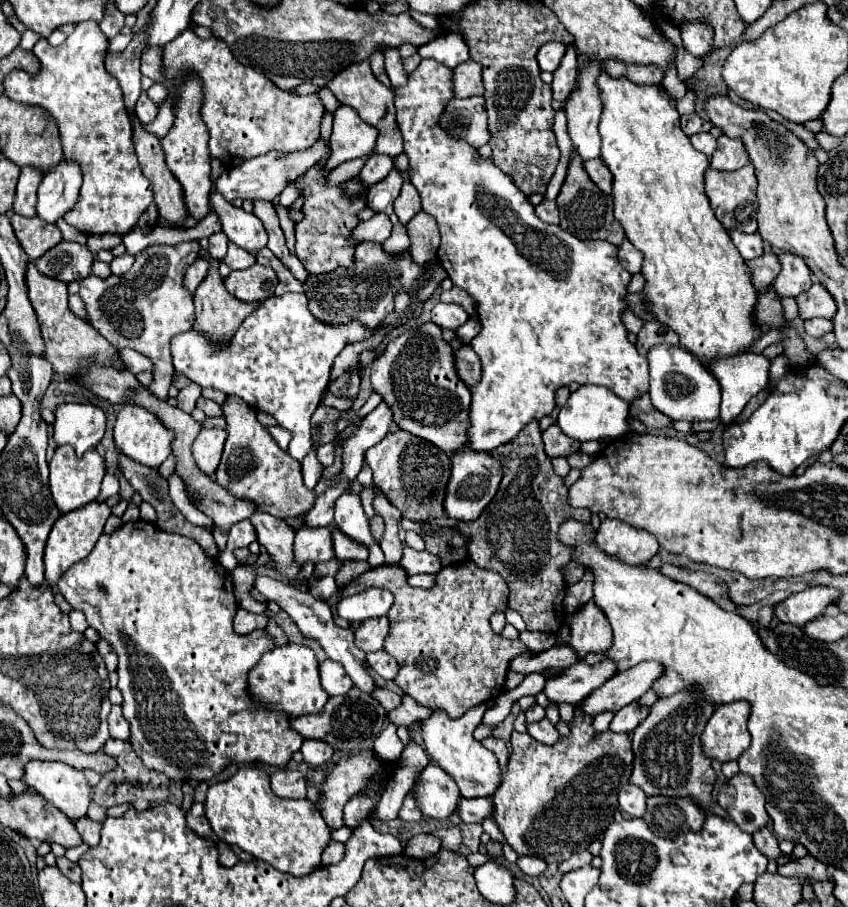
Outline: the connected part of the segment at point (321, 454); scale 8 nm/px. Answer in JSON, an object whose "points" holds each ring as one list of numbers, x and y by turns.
{"points":[[333,443,319,445,319,449,317,449,317,457,319,457,319,461,321,461,323,467,331,467,333,461,335,461,335,445,333,445]]}

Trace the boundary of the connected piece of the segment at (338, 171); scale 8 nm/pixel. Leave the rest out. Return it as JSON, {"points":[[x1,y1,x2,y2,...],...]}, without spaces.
{"points":[[368,155,367,157,352,159,333,169,329,173,327,178,328,185,333,186,342,181,346,181,347,179,350,179,351,177,358,176,365,161,367,160,369,156,370,155]]}

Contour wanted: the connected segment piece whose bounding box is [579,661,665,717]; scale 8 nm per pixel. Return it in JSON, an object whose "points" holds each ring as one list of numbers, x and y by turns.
{"points":[[645,661,635,665,633,669,617,673,609,679,601,689,595,689,579,707,591,717,601,711,619,711,621,707,637,701,643,693,647,693,655,679,663,675,665,667,659,661]]}

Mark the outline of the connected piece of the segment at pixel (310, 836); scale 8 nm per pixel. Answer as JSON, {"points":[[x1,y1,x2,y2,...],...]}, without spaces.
{"points":[[241,767,231,779,211,785,207,791,207,799,205,799,205,815,207,815,215,835,221,841,225,841,229,845,237,845,243,851,247,851,249,855,253,855,255,859,267,861,275,869,281,869,285,873,293,873,299,877,305,873,311,873,317,865,321,865,321,853,331,839,329,827,325,825,325,821,321,821,321,813,317,813,317,807,309,799,277,797,271,791,269,775,257,767]]}

